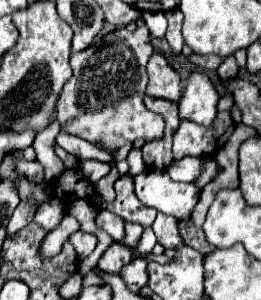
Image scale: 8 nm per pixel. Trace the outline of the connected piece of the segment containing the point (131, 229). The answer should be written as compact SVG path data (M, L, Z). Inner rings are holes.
M126 224L126 236L124 236L122 242L134 250L140 234L142 234L142 226L140 224Z

